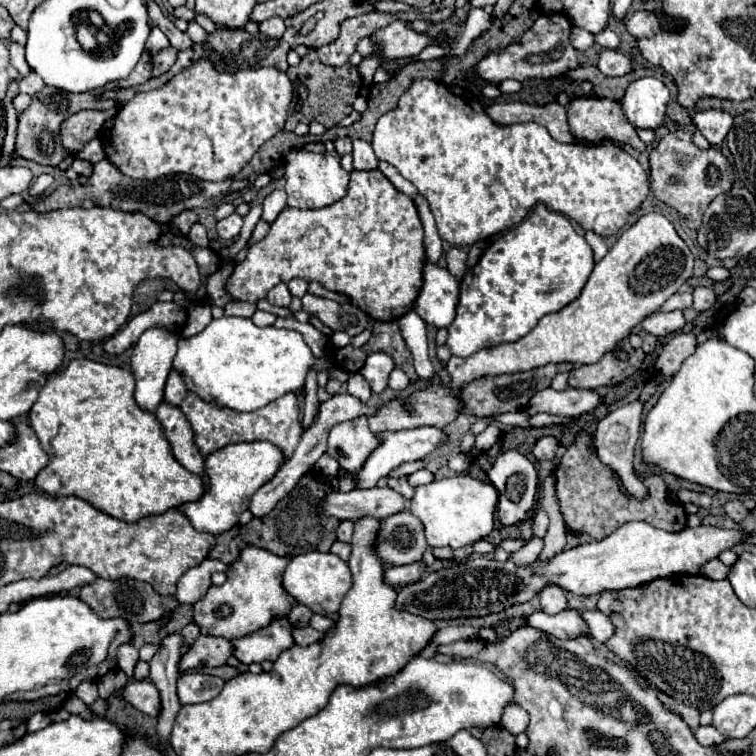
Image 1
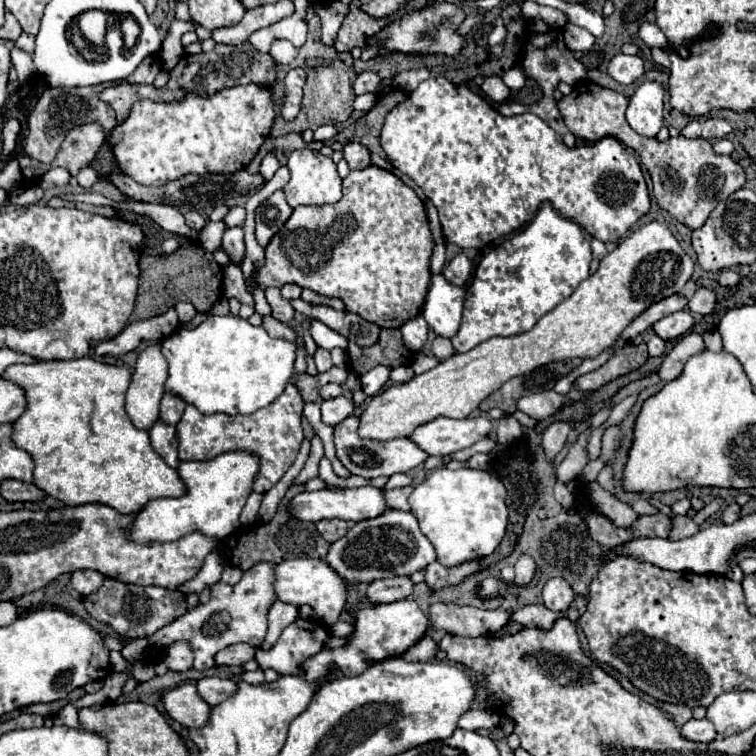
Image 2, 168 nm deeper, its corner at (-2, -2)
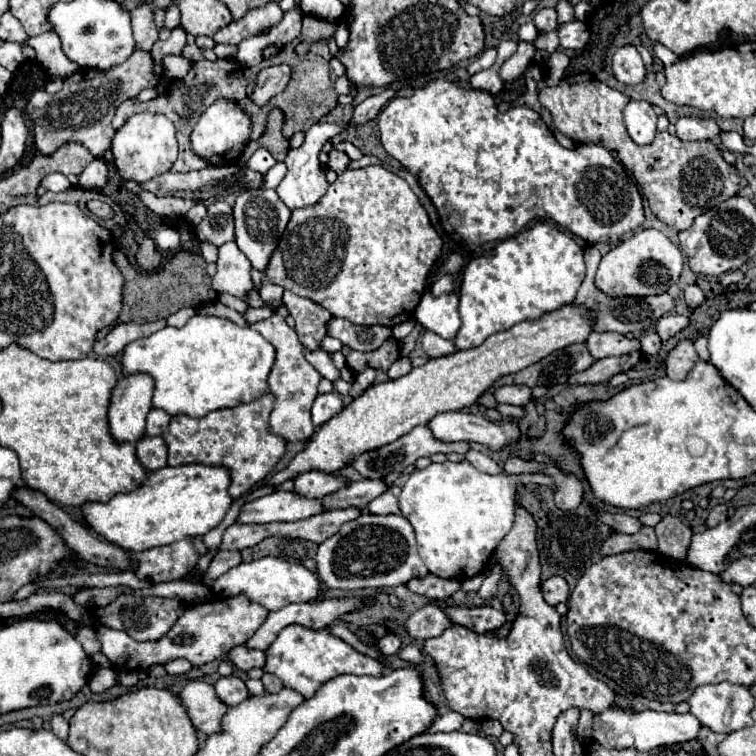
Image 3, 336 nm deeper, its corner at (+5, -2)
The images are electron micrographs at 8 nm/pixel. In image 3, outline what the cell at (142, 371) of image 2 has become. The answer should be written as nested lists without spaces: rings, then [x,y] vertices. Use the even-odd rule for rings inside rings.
[[[145,373],[123,377],[111,391],[109,433],[117,443],[137,443],[145,435],[145,419],[151,409],[153,379]]]

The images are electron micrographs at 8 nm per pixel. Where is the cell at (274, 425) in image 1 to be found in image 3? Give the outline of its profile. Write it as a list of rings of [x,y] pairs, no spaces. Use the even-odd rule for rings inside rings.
[[[273,395],[257,397],[251,403],[243,403],[231,409],[217,409],[201,419],[187,415],[171,417],[169,427],[163,431],[163,439],[169,449],[167,465],[179,467],[187,463],[203,463],[211,467],[225,467],[231,473],[229,495],[233,499],[247,493],[255,483],[277,465],[285,453],[285,441],[269,431],[269,413],[273,409]]]

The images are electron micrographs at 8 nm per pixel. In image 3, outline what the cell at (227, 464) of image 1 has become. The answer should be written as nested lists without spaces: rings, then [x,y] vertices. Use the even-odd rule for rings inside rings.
[[[179,465],[179,467],[163,467],[159,471],[147,473],[145,481],[133,489],[131,493],[117,493],[107,503],[101,501],[87,501],[81,505],[81,515],[91,529],[107,539],[109,543],[125,549],[125,551],[147,551],[151,547],[169,545],[185,537],[205,535],[213,527],[217,527],[227,509],[231,507],[231,497],[227,493],[229,487],[229,471],[225,467],[209,467],[209,465]]]

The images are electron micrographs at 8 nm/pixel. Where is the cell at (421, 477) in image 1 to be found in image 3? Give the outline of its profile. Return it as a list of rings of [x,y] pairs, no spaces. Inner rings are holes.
[[[363,479],[359,483],[345,485],[343,489],[339,489],[339,493],[329,493],[327,497],[323,497],[319,501],[323,501],[323,505],[327,505],[327,509],[323,509],[323,511],[347,509],[347,507],[361,507],[363,509],[375,497],[385,493],[385,489],[387,489],[387,485],[383,479]]]

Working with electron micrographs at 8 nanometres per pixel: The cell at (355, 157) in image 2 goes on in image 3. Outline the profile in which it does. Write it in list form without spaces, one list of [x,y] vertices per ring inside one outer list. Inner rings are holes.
[[[335,149],[329,153],[329,167],[331,167],[337,175],[341,175],[341,173],[347,169],[347,165],[349,165],[349,157],[347,157],[345,153],[335,151]]]

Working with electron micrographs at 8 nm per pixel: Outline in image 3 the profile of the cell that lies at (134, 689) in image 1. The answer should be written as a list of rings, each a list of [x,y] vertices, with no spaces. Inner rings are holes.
[[[189,681],[181,693],[181,699],[189,711],[193,725],[199,731],[207,735],[219,733],[221,717],[223,713],[227,713],[229,707],[223,701],[219,701],[213,685],[205,681]]]

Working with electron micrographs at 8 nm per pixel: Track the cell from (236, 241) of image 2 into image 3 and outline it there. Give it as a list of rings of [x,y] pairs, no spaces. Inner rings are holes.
[[[235,241],[225,243],[219,247],[219,261],[217,261],[217,273],[211,281],[211,287],[217,293],[227,293],[239,299],[247,299],[249,293],[255,289],[251,279],[251,261],[239,253],[239,247]]]

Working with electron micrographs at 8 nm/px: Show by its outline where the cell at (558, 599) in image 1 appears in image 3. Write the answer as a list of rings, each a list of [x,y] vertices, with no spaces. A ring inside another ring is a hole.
[[[551,577],[551,579],[543,581],[541,589],[543,589],[543,597],[549,605],[557,605],[561,601],[567,601],[567,597],[569,597],[569,585],[563,577]]]

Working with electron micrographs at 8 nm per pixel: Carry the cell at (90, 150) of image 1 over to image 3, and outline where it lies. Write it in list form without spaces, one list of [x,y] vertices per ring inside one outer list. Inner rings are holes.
[[[135,51],[127,61],[105,73],[99,69],[81,69],[71,77],[65,77],[63,89],[55,95],[41,89],[35,91],[27,103],[27,115],[35,127],[35,145],[39,153],[51,155],[67,141],[79,141],[93,157],[101,157],[115,135],[111,127],[115,109],[123,101],[135,99],[143,89],[155,87],[161,75],[163,67],[153,63],[147,51]]]

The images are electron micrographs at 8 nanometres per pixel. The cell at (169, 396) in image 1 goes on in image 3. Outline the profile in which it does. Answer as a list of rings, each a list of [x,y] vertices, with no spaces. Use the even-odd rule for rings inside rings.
[[[151,409],[149,415],[147,415],[147,429],[145,429],[145,435],[149,437],[155,437],[155,435],[161,435],[167,425],[171,421],[171,415],[161,411],[161,409]]]

